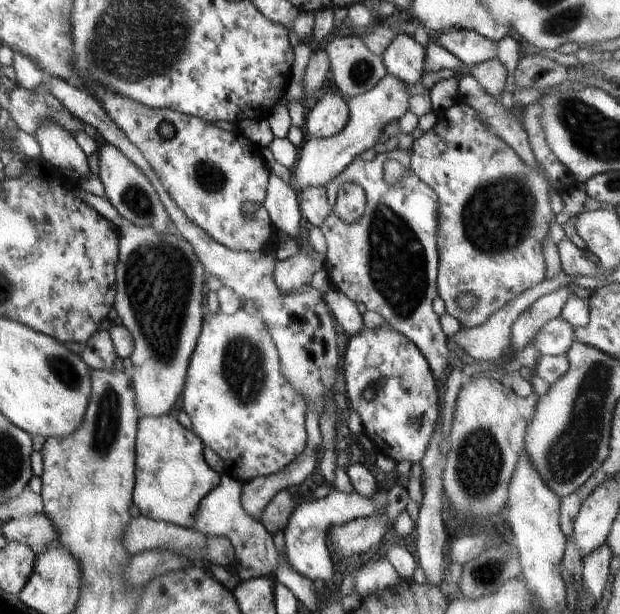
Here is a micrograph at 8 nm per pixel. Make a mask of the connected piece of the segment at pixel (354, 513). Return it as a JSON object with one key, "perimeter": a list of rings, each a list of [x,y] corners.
{"perimeter":[[[378,487],[375,496],[365,498],[358,493],[345,494],[337,489],[330,489],[326,497],[321,500],[304,502],[293,511],[289,522],[281,535],[284,538],[282,555],[286,563],[296,573],[307,577],[309,580],[330,579],[334,575],[334,567],[330,551],[325,543],[327,530],[330,526],[342,525],[356,518],[371,518],[383,511],[387,504],[388,490]]]}

